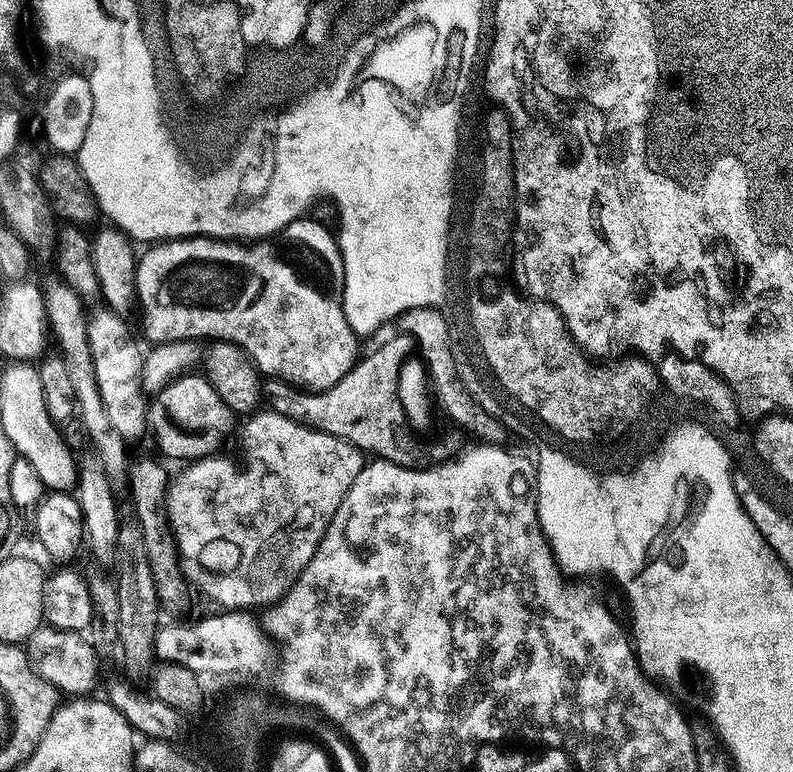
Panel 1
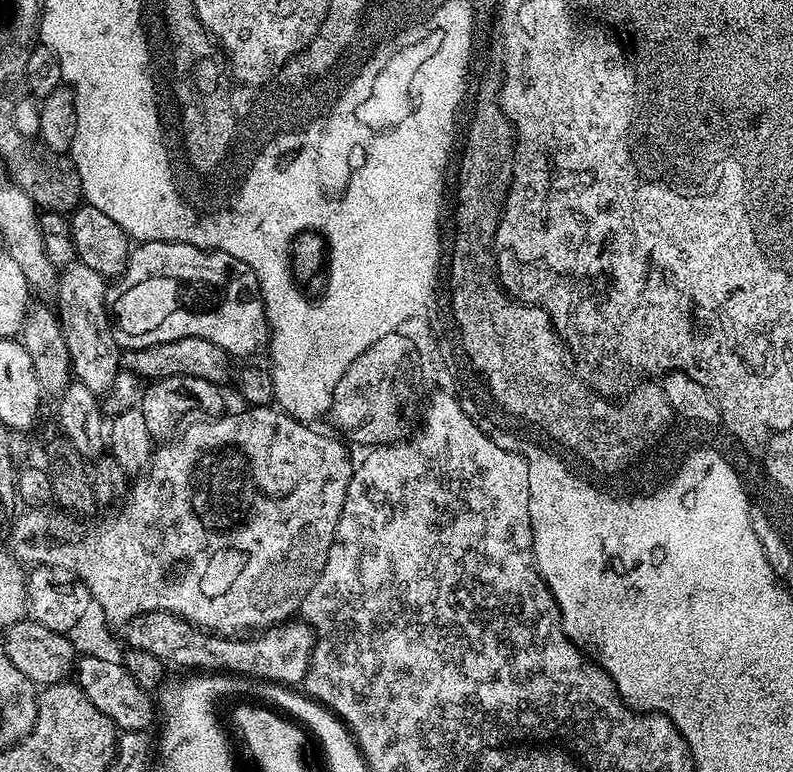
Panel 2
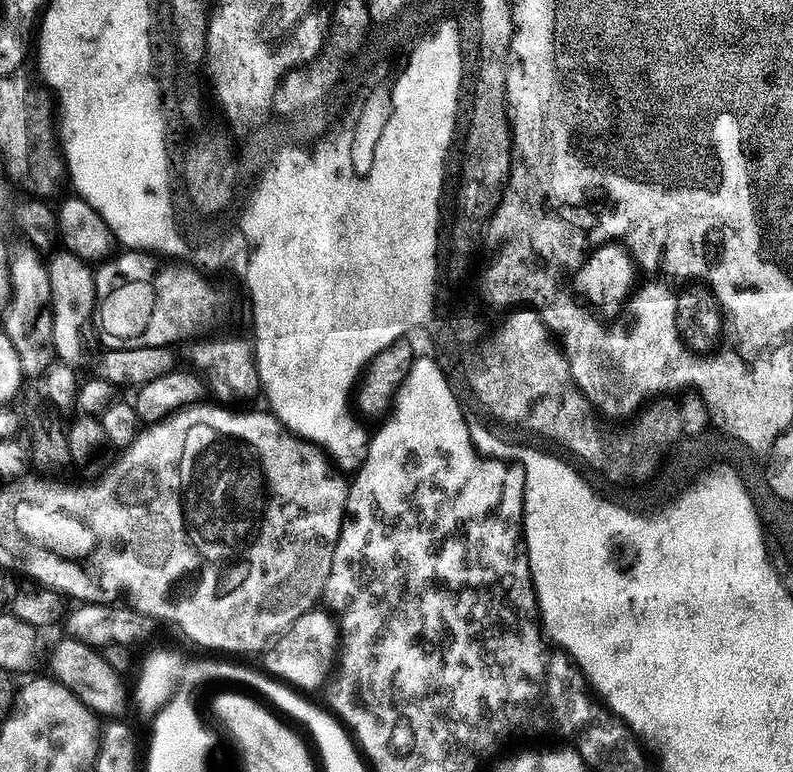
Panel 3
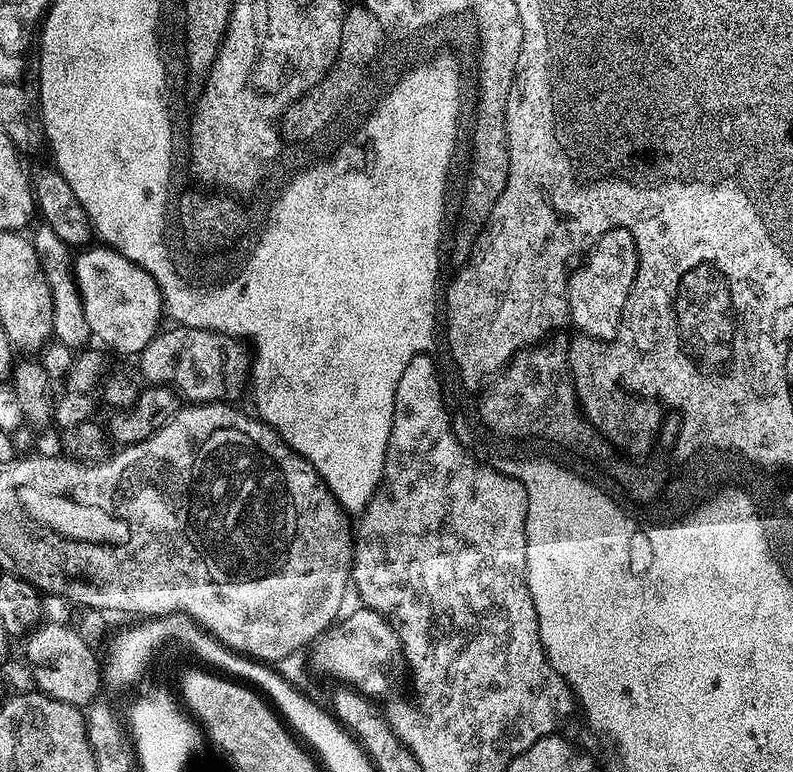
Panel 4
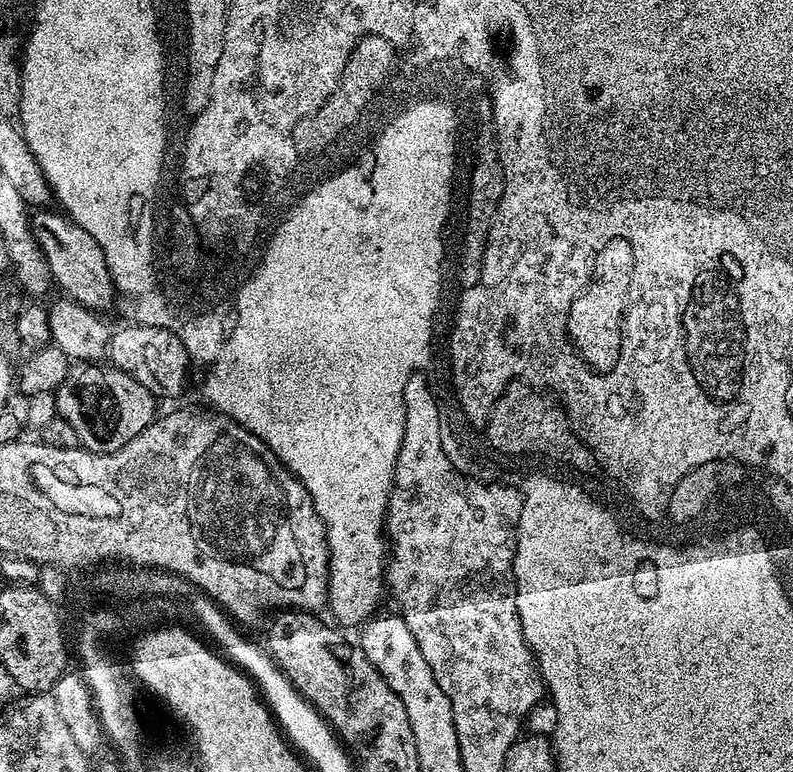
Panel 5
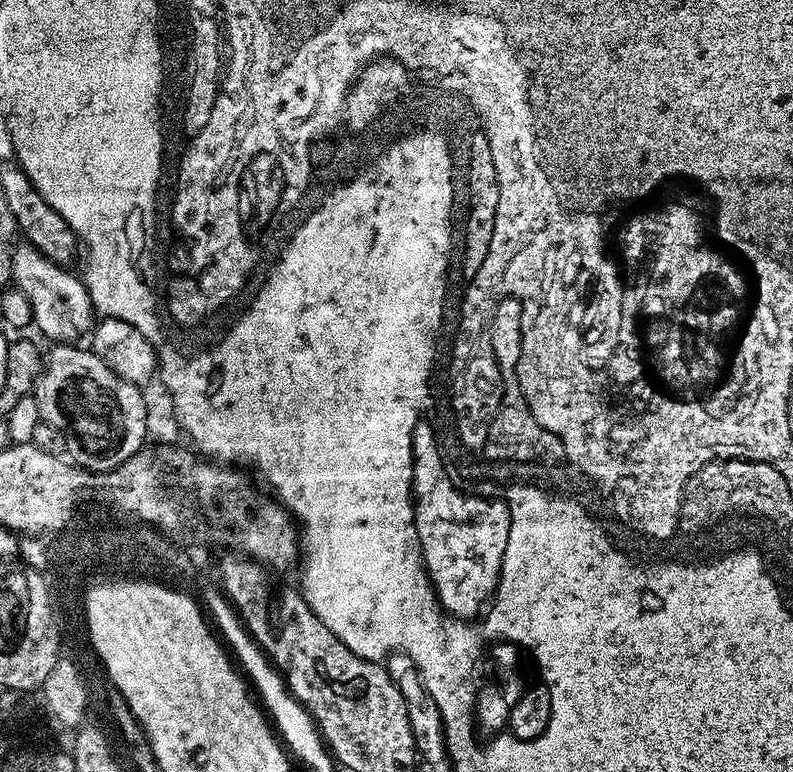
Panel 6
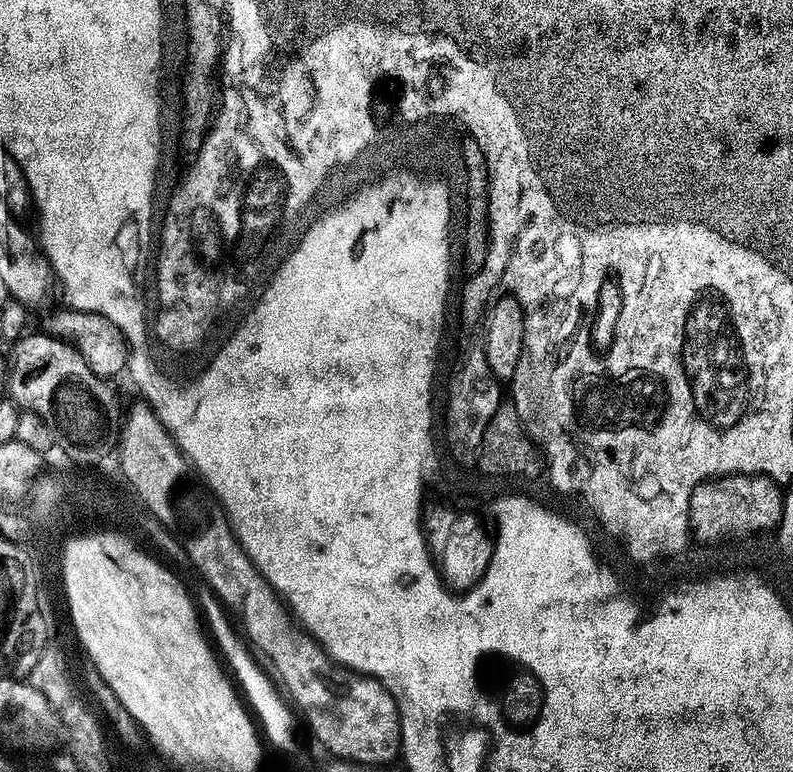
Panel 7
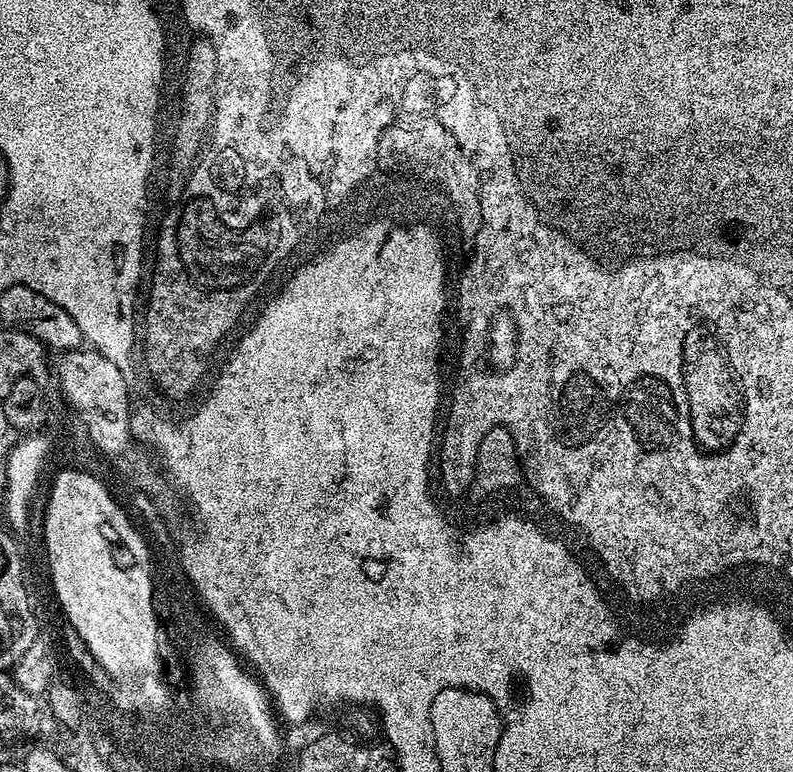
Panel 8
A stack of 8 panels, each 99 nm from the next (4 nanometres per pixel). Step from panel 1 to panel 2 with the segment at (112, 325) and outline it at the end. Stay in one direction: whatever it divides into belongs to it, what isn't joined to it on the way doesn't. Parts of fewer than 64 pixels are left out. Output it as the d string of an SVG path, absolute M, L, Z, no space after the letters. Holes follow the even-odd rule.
M73 262L63 269L58 293L58 300L61 300L63 303L63 309L59 309L58 317L61 324L63 324L66 344L70 350L70 358L72 359L71 375L79 383L84 384L87 390L92 391L97 398L103 397L112 389L116 374L122 368L122 364L120 364L120 352L116 349L117 337L115 335L112 337L108 333L108 324L110 328L110 288L108 292L108 288L104 284L107 284L106 278L102 274L98 274L98 270L90 270L90 266Z

